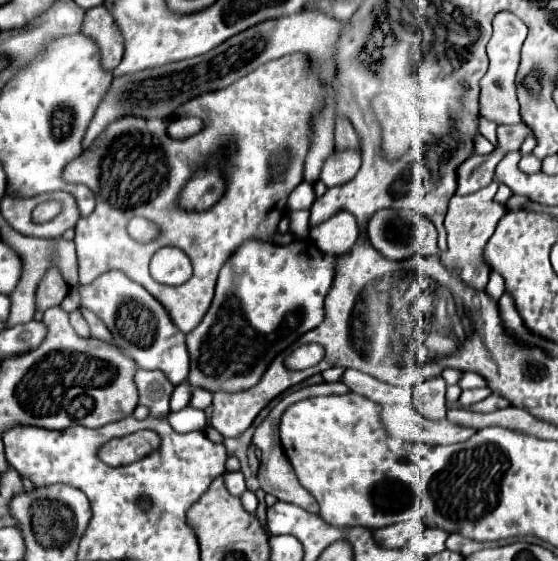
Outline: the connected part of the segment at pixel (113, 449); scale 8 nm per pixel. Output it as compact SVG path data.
M137 431L127 437L111 439L99 449L99 459L107 465L119 467L133 463L141 459L143 455L149 455L159 447L159 437L153 431Z

